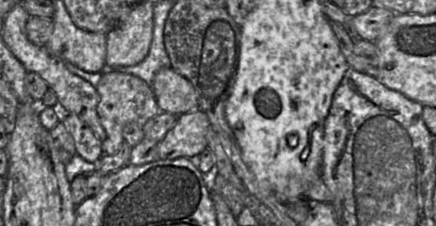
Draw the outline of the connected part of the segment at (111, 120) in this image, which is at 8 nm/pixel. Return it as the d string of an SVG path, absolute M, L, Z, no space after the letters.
M117 71L109 72L102 75L96 88L99 94L97 112L106 131L106 138L102 141L102 151L105 155L115 154L119 150L124 142L123 128L127 123L136 122L143 125L161 112L152 86L135 75Z

